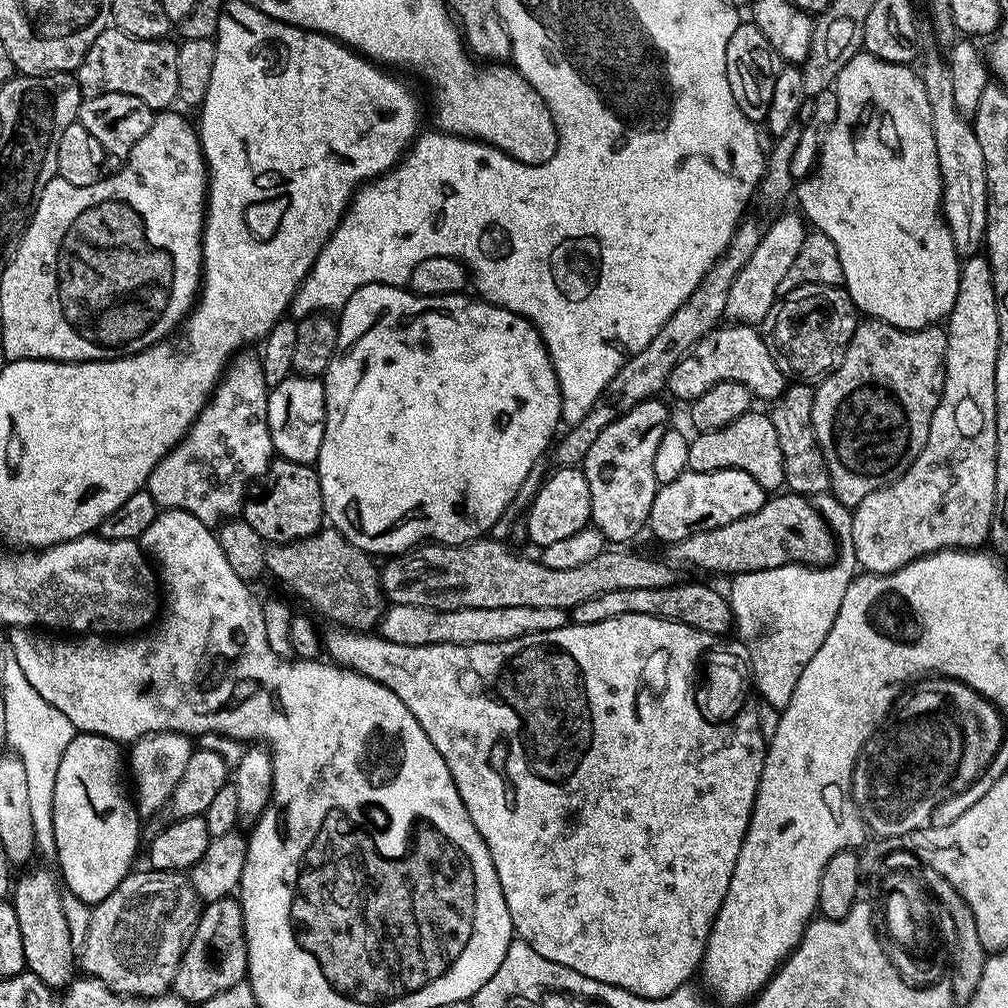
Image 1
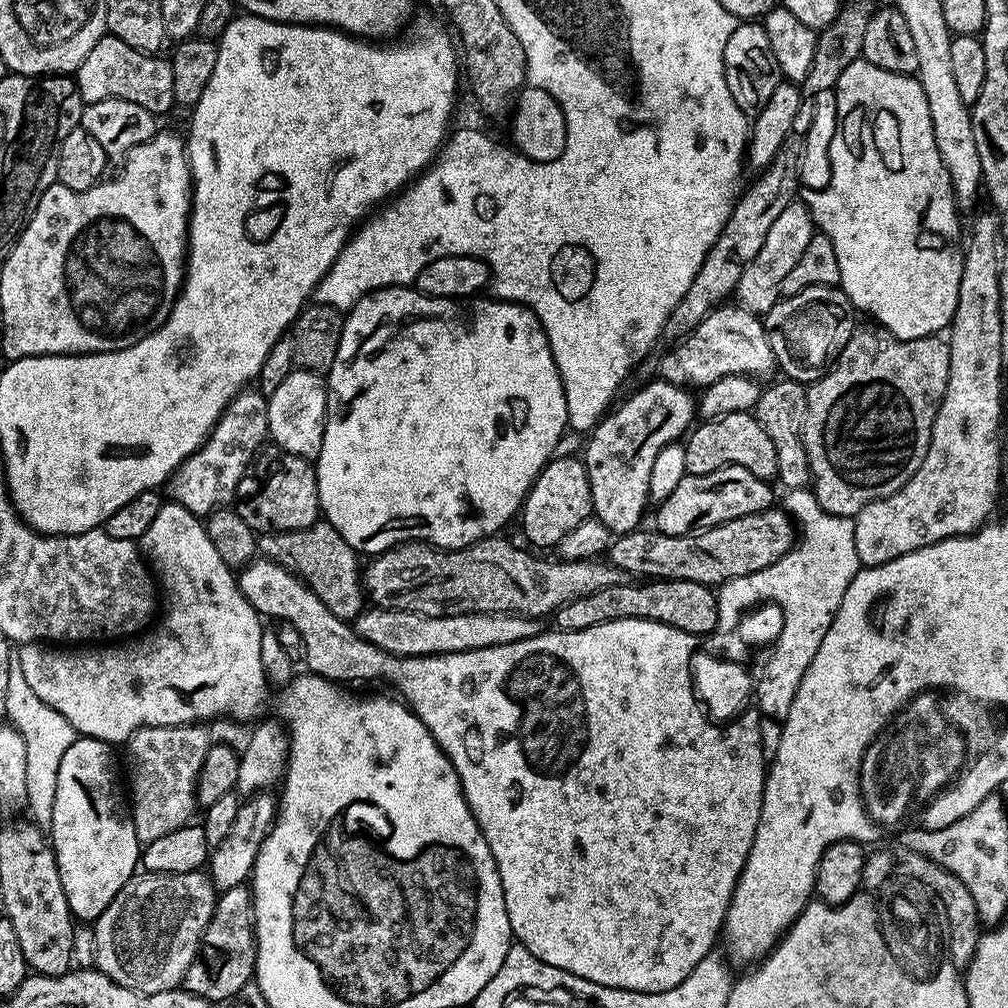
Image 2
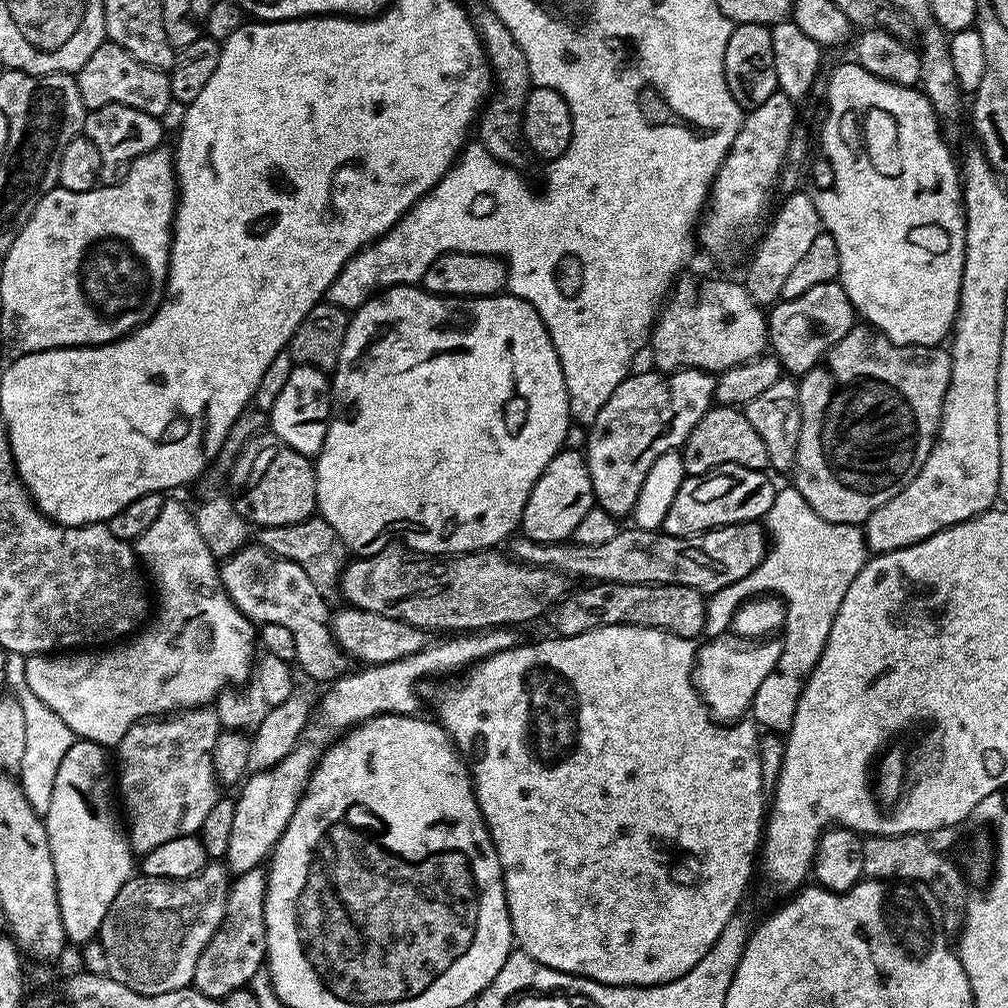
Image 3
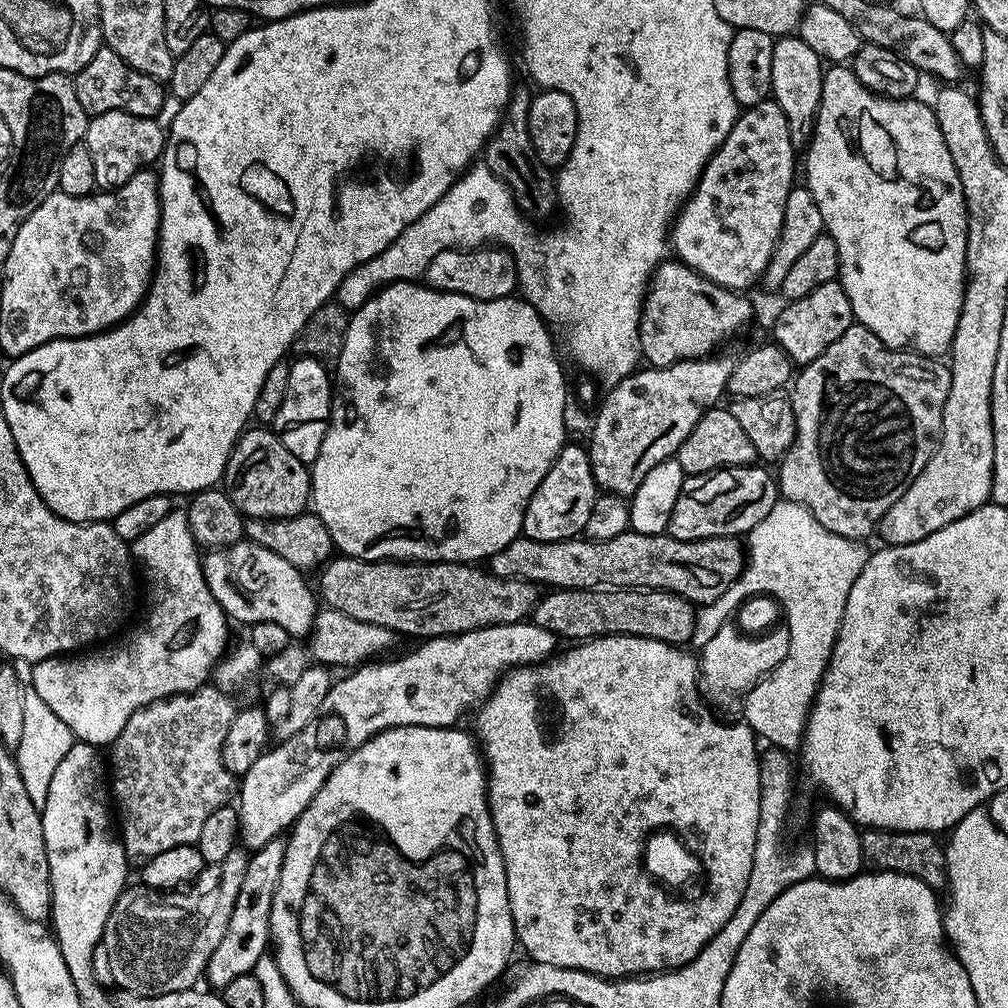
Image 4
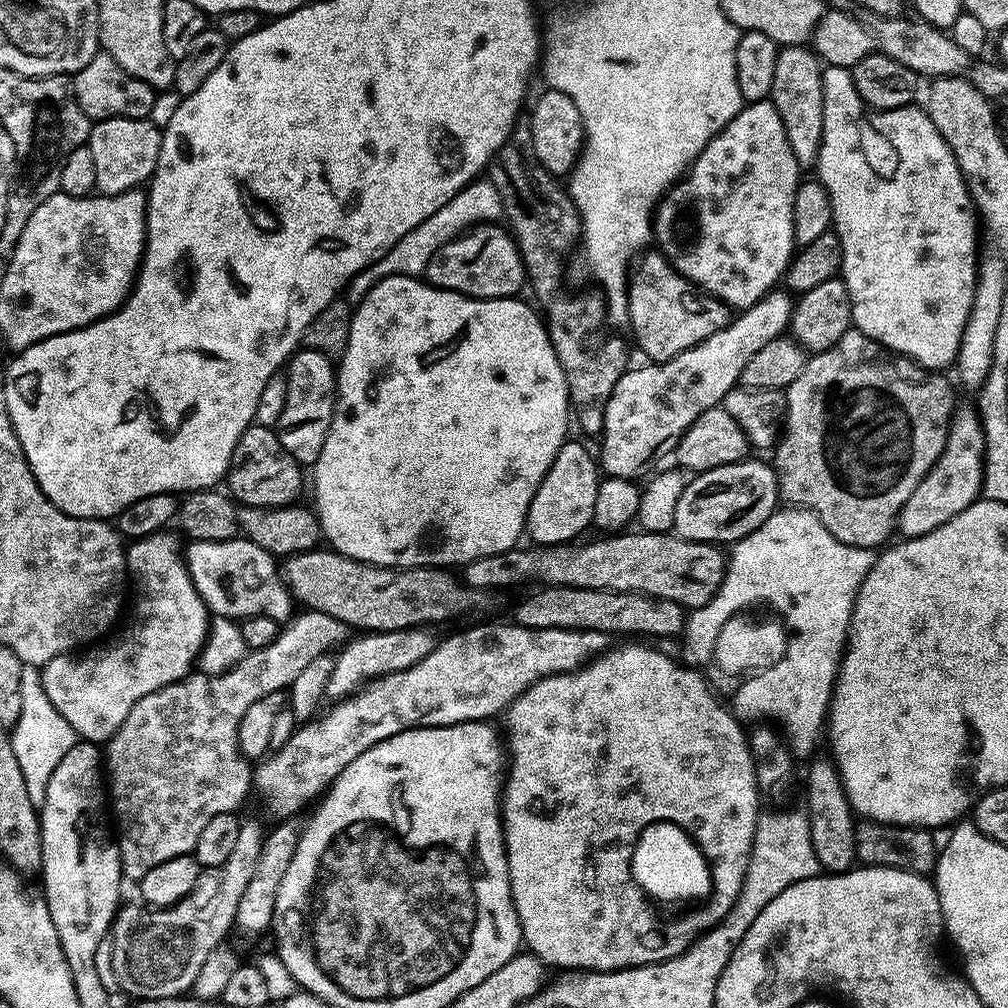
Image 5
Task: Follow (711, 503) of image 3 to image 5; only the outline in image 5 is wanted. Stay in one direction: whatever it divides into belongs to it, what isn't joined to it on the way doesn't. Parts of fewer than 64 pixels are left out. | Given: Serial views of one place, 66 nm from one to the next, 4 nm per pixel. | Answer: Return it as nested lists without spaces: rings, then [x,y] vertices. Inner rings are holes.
[[[745,458],[736,464],[695,473],[685,483],[678,506],[674,506],[672,527],[675,535],[699,544],[731,546],[758,530],[762,522],[777,511],[778,489],[775,467],[752,459]]]

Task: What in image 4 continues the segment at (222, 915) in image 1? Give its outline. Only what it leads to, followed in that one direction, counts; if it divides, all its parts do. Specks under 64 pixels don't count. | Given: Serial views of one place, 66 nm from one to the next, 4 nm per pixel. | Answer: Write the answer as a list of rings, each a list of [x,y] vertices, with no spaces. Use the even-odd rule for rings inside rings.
[[[277,838],[266,842],[266,846],[255,849],[248,857],[246,874],[242,878],[242,890],[238,890],[238,898],[234,906],[234,914],[230,914],[230,926],[226,926],[226,934],[222,934],[222,942],[218,942],[218,950],[210,954],[210,962],[206,969],[206,980],[216,990],[230,986],[233,978],[252,972],[258,958],[269,951],[272,935],[272,903],[278,890],[278,882],[282,878],[282,862],[286,858],[286,843]]]

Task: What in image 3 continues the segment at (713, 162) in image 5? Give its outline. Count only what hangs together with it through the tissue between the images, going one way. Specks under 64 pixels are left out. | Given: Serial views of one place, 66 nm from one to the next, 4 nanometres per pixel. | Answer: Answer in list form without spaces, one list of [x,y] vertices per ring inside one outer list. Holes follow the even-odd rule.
[[[777,90],[745,115],[738,138],[730,146],[712,183],[707,205],[698,221],[698,244],[716,256],[732,256],[744,242],[743,236],[759,222],[768,208],[772,188],[777,187],[786,158],[791,132],[797,127],[797,105]]]

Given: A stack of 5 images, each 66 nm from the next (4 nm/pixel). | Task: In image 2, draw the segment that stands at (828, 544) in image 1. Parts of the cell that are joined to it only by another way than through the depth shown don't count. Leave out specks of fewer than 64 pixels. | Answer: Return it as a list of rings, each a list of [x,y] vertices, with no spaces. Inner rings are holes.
[[[773,506],[758,514],[746,514],[725,524],[688,533],[687,536],[667,536],[655,530],[637,530],[617,535],[606,553],[607,563],[621,568],[632,578],[655,578],[657,580],[689,580],[709,586],[719,586],[725,580],[754,574],[782,558],[792,549],[798,539],[798,529],[791,516]]]

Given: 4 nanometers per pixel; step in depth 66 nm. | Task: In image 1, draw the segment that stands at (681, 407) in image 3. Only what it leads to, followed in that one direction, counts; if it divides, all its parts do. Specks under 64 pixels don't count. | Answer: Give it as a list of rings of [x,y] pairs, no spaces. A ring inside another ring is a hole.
[[[653,398],[638,402],[634,410],[622,414],[610,426],[594,438],[594,446],[590,446],[590,454],[586,454],[584,477],[590,486],[592,495],[591,523],[604,535],[605,541],[616,546],[624,546],[640,531],[645,531],[650,514],[650,506],[654,506],[654,494],[657,490],[654,474],[654,454],[658,454],[658,442],[670,431],[668,424],[668,408],[663,399]]]

